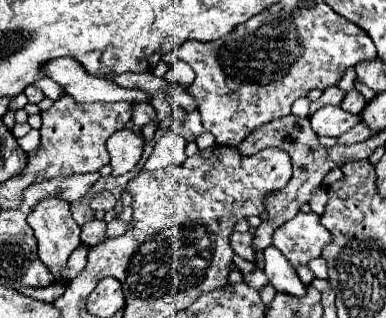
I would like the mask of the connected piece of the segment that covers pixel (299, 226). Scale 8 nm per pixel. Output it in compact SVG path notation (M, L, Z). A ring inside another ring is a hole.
M313 211L297 213L273 233L273 245L289 259L293 267L307 265L311 259L321 257L323 247L331 241L333 235L321 225L321 215Z

